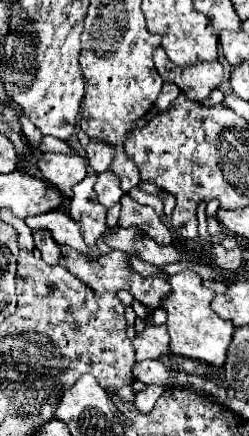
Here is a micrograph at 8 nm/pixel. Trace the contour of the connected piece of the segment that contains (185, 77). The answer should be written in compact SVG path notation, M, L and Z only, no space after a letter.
M157 48L153 52L153 60L161 78L167 82L175 82L181 88L181 92L195 102L205 100L209 92L217 88L223 80L223 66L219 60L199 62L187 68L179 68L167 58L163 48Z

